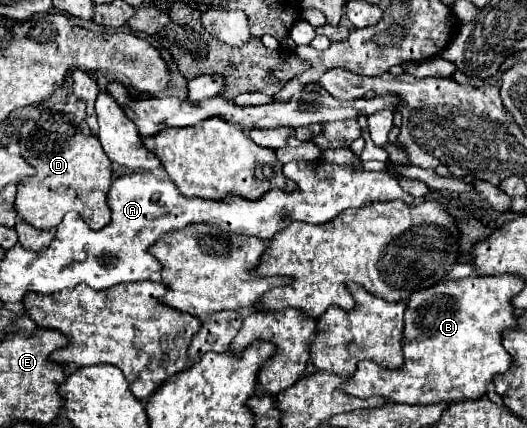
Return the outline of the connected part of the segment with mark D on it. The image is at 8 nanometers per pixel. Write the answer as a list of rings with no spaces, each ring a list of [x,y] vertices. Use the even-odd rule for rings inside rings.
[[[73,121],[69,123],[69,133],[63,135],[61,131],[65,129],[51,129],[41,123],[27,137],[19,139],[21,157],[35,169],[35,175],[17,185],[17,215],[35,229],[53,229],[67,211],[77,211],[91,229],[101,229],[109,223],[107,191],[113,173],[111,161],[105,157],[97,139],[91,137],[89,127],[77,127]]]

